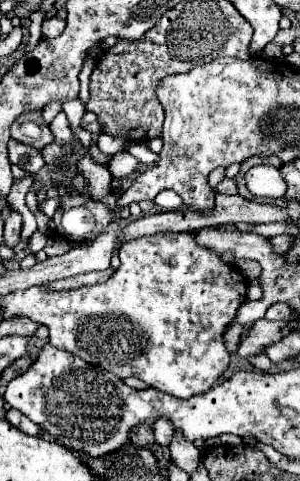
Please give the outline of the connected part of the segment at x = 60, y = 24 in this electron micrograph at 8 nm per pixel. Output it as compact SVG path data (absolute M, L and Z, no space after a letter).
M60 17L44 19L44 23L42 23L42 35L48 37L48 39L50 39L50 37L58 37L58 35L62 35L64 27L66 27L66 21L60 19Z

